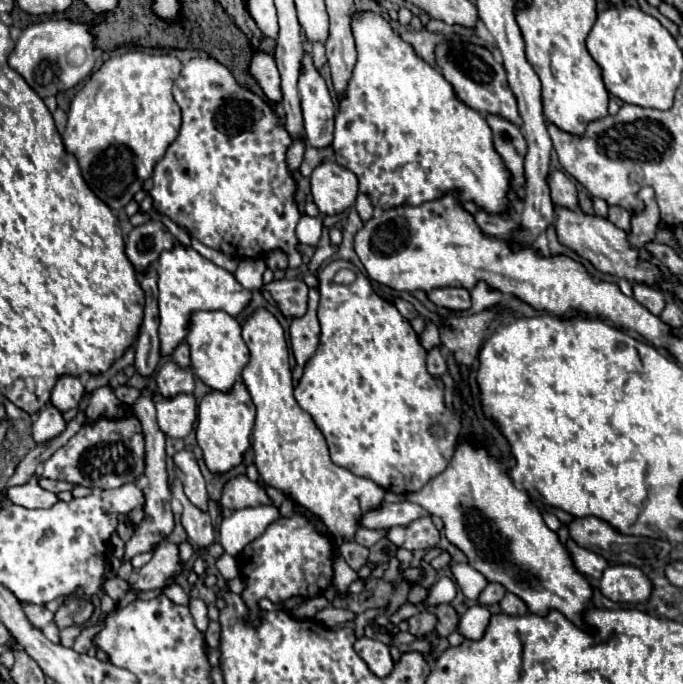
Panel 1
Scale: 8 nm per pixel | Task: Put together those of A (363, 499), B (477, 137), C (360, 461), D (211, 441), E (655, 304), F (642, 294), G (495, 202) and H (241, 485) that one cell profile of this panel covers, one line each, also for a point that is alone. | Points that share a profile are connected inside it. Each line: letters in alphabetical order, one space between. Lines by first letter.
A
B G
C
D
E F
H

